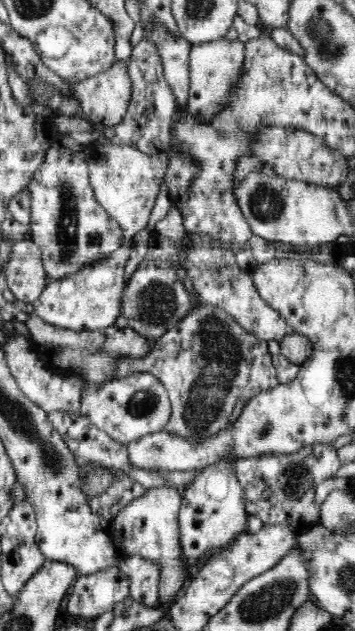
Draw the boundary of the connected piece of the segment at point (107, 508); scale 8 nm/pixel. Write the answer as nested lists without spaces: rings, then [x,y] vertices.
[[[117,470],[115,474],[112,484],[102,494],[93,495],[88,501],[91,512],[105,521],[113,521],[120,509],[133,498],[141,497],[146,489],[123,470]]]

